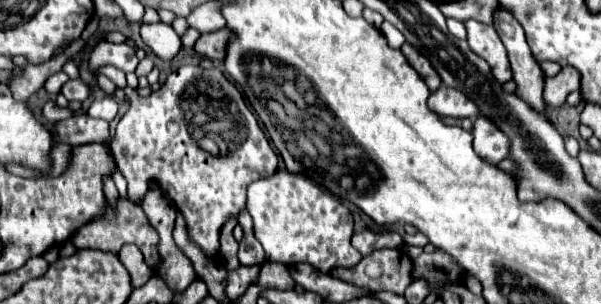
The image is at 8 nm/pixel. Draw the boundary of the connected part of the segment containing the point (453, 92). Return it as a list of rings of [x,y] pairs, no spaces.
[[[442,85],[436,93],[432,93],[432,99],[428,99],[428,105],[432,105],[432,109],[436,109],[438,115],[456,117],[456,119],[464,119],[464,117],[474,119],[480,113],[480,109],[472,99],[468,99],[458,89],[452,89],[446,85]]]

